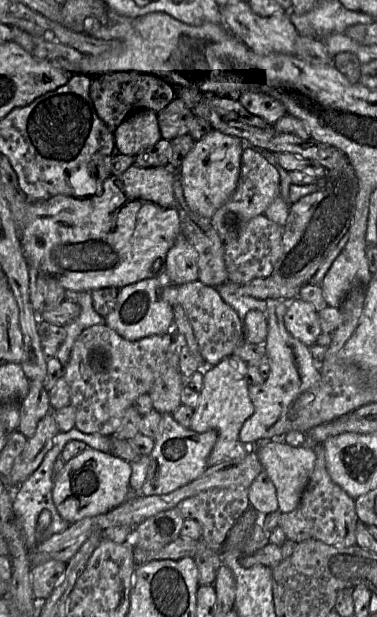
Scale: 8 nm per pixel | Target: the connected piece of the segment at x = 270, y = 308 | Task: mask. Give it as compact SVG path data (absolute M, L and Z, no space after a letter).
M274 298L266 300L268 335L265 347L270 362L270 374L262 385L248 386L249 397L255 410L240 430L239 438L244 444L265 443L288 433L290 407L299 395L312 388L320 380L319 367L310 353L310 348L295 339L285 327L284 314L288 301L290 300Z

